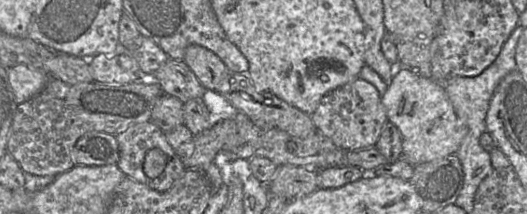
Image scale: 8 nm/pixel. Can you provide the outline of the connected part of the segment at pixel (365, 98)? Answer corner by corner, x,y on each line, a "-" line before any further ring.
359,76
324,95
311,115
311,119
319,132
347,151
375,146
388,121
377,88

